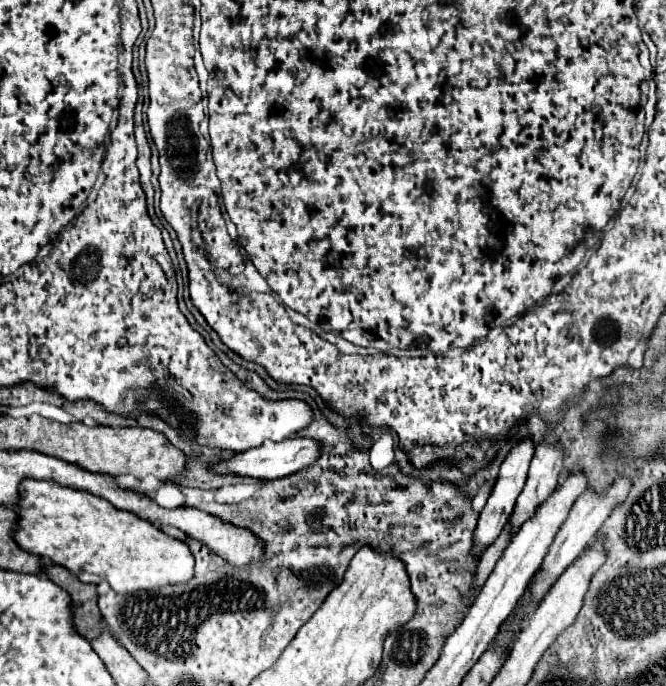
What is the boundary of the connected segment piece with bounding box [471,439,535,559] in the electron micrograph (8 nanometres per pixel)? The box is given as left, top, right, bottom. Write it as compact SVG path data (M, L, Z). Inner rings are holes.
M529 439L521 441L509 455L507 459L501 463L501 471L499 471L499 479L491 491L491 497L487 499L481 515L479 515L479 521L477 521L477 527L473 531L473 549L471 549L471 555L475 559L479 559L487 547L491 547L495 543L495 539L501 535L505 523L509 521L511 517L511 511L513 511L513 505L515 505L515 499L519 497L523 485L525 485L525 479L527 479L527 471L529 471L529 463L533 459L533 443Z

